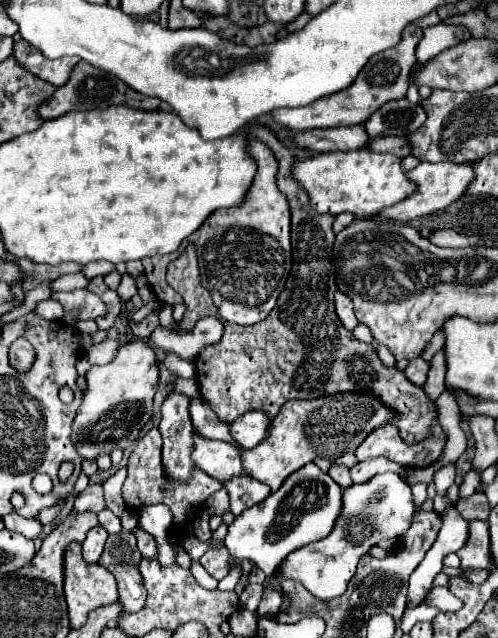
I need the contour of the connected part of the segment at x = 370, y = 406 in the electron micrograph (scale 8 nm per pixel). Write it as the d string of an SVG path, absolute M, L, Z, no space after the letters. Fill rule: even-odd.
M340 393L314 401L294 399L284 403L282 411L272 419L264 443L248 451L244 451L244 447L238 447L238 451L248 475L266 483L272 491L278 491L288 475L292 475L306 463L324 457L324 449L354 451L372 429L386 421L392 421L392 411L372 395L356 397L352 393Z

